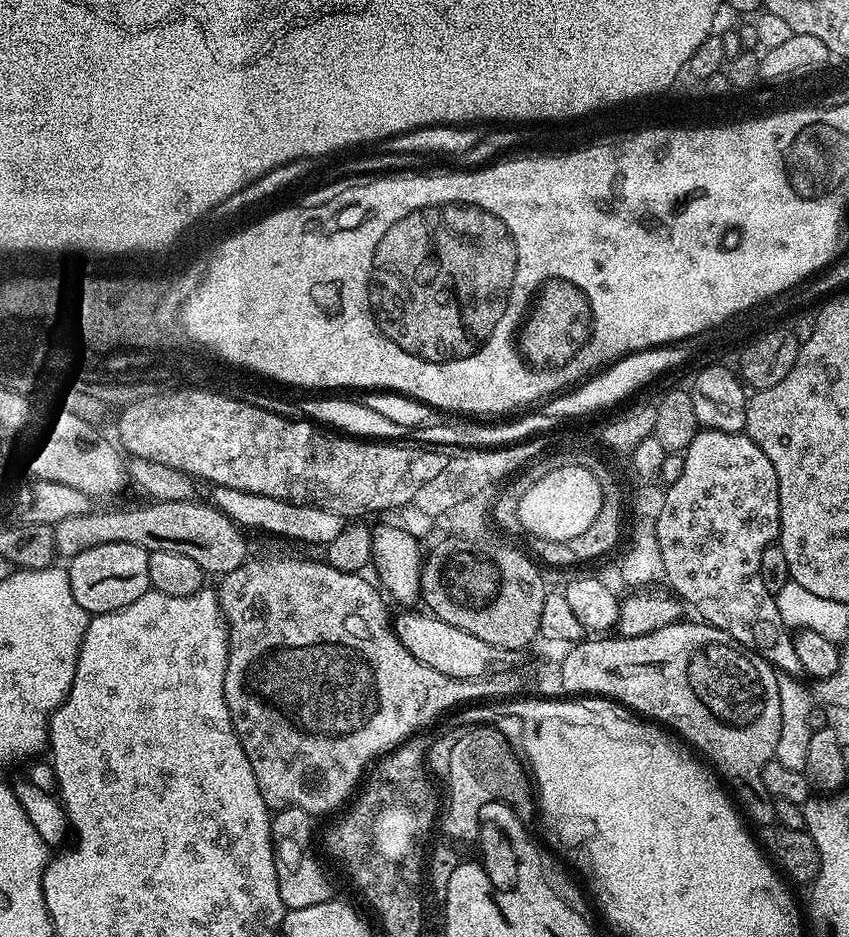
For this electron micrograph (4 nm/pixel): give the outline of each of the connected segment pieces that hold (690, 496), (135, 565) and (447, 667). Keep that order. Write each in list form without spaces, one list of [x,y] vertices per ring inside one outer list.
[[[713,428],[697,431],[682,455],[682,475],[678,482],[667,485],[665,501],[656,522],[658,549],[665,567],[667,587],[687,607],[689,604],[703,623],[728,632],[730,638],[749,648],[755,656],[761,656],[777,673],[789,678],[799,677],[802,662],[798,662],[798,650],[794,650],[793,633],[786,622],[782,622],[776,597],[762,586],[762,574],[758,570],[762,550],[777,543],[780,535],[778,474],[774,474],[770,458],[766,458],[766,454],[762,454],[759,446],[744,432],[723,432]]]
[[[106,542],[90,550],[82,550],[66,564],[70,578],[70,590],[74,590],[74,602],[90,614],[122,610],[130,602],[138,602],[142,594],[150,591],[150,562],[148,552],[142,546],[130,546],[130,542]]]
[[[400,610],[394,616],[394,631],[402,646],[406,646],[408,653],[418,658],[418,662],[438,670],[438,674],[459,680],[475,680],[491,669],[488,667],[492,664],[494,650],[486,642],[482,642],[482,638],[474,638],[474,634],[466,634],[466,630],[458,630],[450,626],[450,622],[442,622],[427,611],[412,611],[416,610]]]

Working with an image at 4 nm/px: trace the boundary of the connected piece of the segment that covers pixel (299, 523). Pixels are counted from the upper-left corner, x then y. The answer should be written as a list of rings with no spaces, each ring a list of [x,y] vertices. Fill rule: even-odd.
[[[215,486],[211,489],[210,503],[226,518],[230,518],[241,528],[252,532],[269,532],[272,536],[281,536],[284,540],[297,540],[300,544],[321,544],[327,546],[344,528],[345,517],[322,510],[313,504],[295,504],[278,498],[266,498],[266,494],[250,494],[234,490],[230,486]]]

